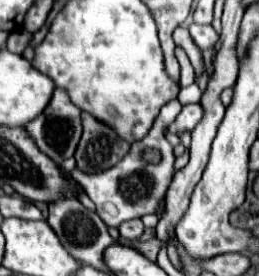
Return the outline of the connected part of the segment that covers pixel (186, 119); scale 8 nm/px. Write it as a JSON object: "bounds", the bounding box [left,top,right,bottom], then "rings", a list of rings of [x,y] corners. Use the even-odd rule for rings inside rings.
{"bounds":[169,104,203,134],"rings":[[[187,104],[187,106],[183,106],[183,110],[175,118],[175,122],[169,124],[169,130],[173,134],[181,134],[183,130],[193,130],[195,124],[201,120],[201,116],[203,116],[203,108],[199,104]]]}

